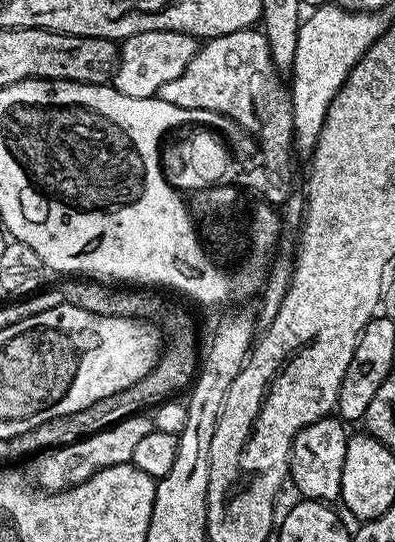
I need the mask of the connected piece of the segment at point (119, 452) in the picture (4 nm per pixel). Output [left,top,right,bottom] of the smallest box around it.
[32,414,155,492]

